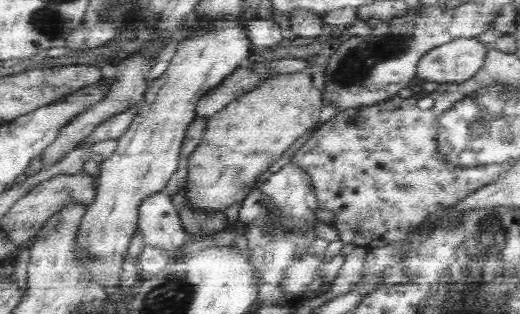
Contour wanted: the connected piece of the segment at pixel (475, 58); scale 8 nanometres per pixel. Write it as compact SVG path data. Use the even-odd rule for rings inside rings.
M460 38L429 50L419 60L416 76L420 82L462 82L480 70L486 53L486 42Z

